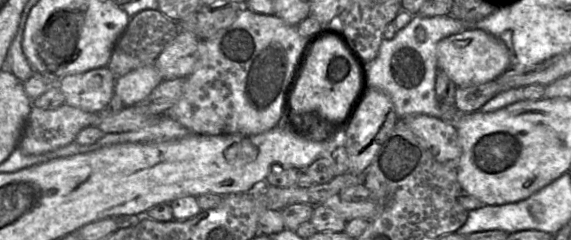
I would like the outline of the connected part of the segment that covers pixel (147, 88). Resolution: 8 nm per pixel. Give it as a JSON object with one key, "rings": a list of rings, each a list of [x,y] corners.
{"rings":[[[154,65],[143,66],[117,77],[114,84],[114,94],[122,100],[125,107],[134,106],[145,99],[162,81],[163,78]]]}

